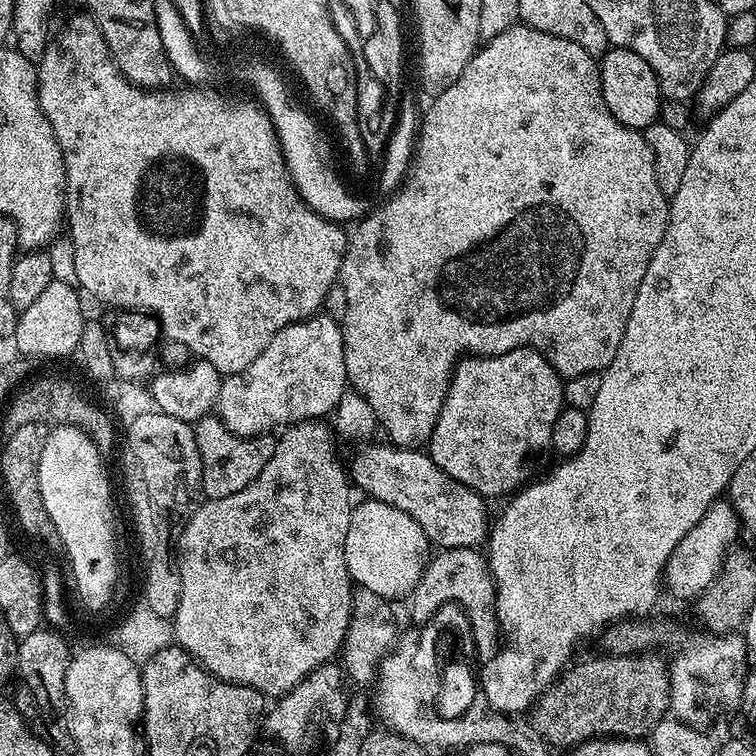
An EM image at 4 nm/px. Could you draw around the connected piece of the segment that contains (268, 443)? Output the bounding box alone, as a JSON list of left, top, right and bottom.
[195,414,276,498]

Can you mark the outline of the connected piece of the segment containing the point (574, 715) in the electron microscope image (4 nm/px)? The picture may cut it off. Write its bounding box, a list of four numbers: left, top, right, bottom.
[528,652,671,748]

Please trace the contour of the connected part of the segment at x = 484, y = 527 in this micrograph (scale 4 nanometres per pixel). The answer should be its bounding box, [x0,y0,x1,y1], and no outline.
[350,442,490,549]

